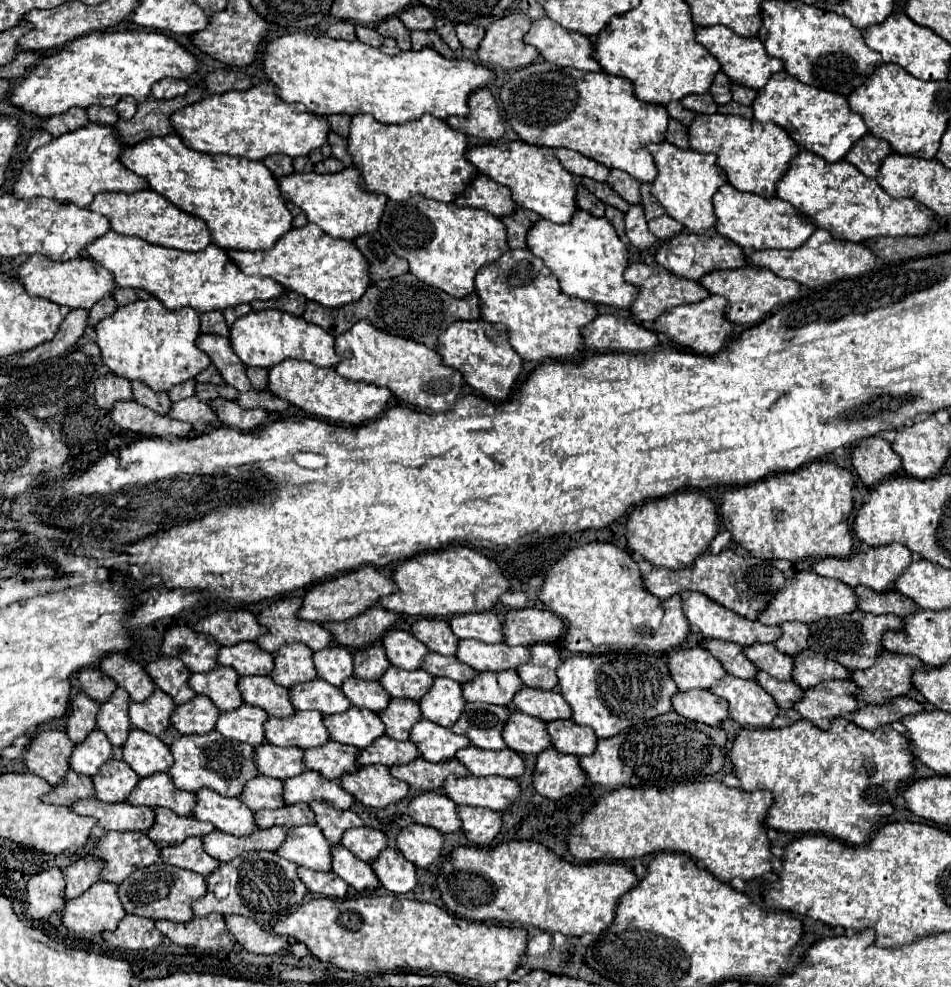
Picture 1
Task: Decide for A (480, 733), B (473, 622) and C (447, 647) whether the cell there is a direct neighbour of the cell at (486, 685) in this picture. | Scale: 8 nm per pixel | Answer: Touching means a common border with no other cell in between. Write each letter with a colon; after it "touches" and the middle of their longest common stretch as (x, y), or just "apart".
A: touches (488, 703)
B: apart
C: apart

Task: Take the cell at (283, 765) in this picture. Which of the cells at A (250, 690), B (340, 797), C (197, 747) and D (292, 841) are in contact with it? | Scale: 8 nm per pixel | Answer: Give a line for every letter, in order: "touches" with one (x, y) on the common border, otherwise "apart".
A: apart
B: touches (295, 775)
C: touches (253, 763)
D: apart

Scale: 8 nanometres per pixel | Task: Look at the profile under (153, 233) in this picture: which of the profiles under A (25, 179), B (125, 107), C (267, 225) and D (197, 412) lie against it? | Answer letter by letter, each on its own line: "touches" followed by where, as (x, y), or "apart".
A: touches (115, 191)
B: apart
C: touches (183, 210)
D: apart

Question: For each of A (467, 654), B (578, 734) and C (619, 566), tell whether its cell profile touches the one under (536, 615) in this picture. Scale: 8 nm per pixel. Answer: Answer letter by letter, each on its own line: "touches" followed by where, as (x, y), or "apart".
A: touches (515, 645)
B: apart
C: touches (559, 618)

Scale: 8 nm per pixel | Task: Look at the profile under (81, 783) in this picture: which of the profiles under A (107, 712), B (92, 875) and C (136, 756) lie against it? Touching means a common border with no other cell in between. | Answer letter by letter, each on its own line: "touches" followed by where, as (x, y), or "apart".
A: apart
B: apart
C: apart

